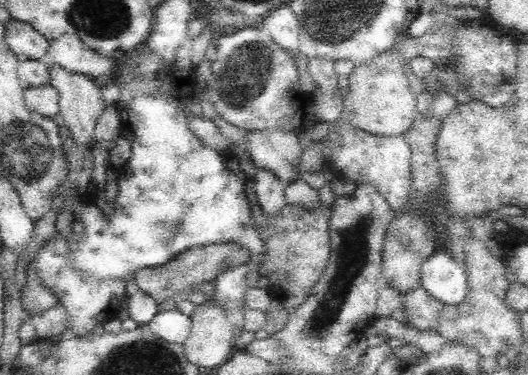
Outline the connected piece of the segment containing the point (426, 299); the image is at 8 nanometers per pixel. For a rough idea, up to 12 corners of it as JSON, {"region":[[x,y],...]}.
{"region":[[422,285],[404,295],[407,323],[428,331],[444,305]]}

